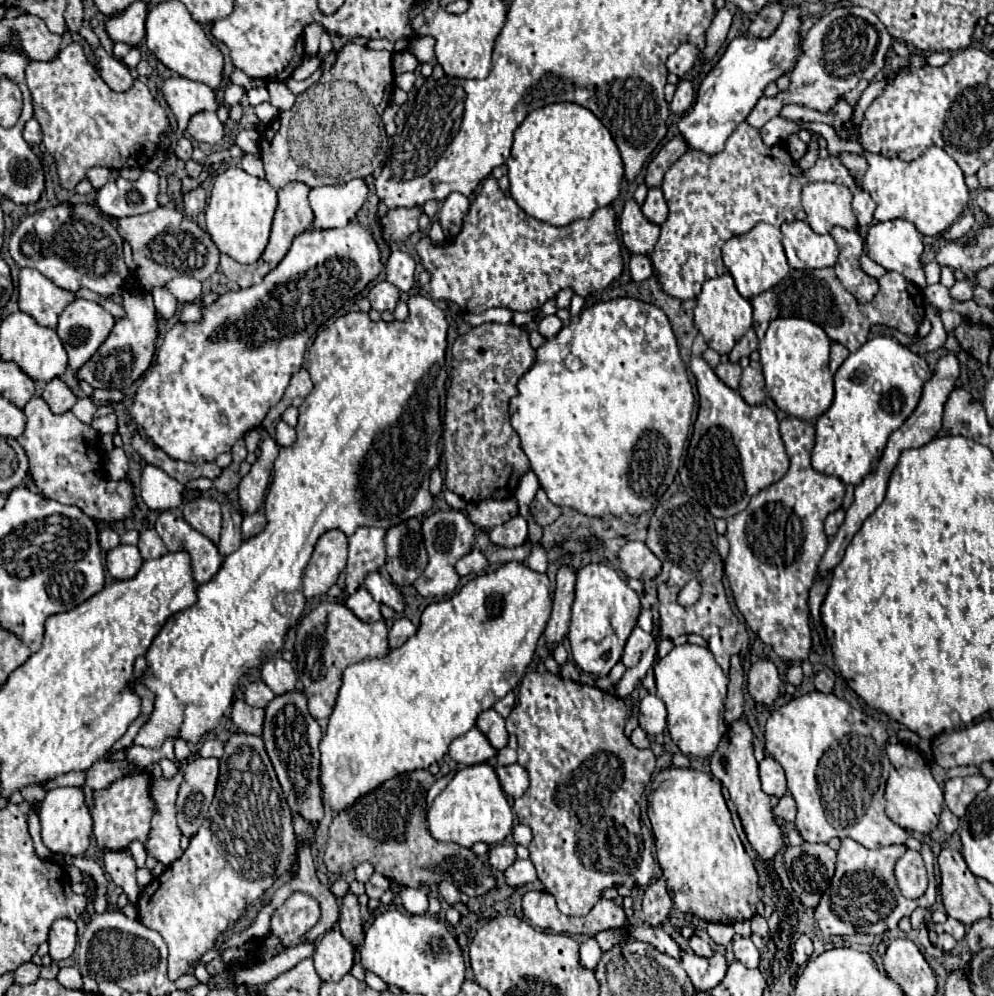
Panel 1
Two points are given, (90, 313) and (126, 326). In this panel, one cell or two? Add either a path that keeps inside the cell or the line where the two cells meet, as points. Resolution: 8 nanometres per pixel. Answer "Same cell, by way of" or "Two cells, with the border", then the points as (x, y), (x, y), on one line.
Two cells, with the border (75, 374), (81, 370), (81, 367), (91, 359), (97, 352), (97, 349), (105, 342), (109, 333), (113, 330), (116, 321)

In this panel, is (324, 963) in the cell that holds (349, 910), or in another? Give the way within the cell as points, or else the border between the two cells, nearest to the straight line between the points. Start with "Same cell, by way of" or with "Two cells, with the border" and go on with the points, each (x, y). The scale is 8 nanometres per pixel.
Two cells, with the border (337, 926), (341, 930), (341, 933), (345, 936), (345, 939), (347, 939), (347, 941), (349, 941), (349, 943), (351, 943), (351, 945), (355, 948)

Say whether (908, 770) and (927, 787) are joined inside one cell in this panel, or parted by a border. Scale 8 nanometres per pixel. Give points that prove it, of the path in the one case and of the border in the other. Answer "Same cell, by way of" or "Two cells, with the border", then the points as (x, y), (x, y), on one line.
Same cell, by way of (918, 777)

